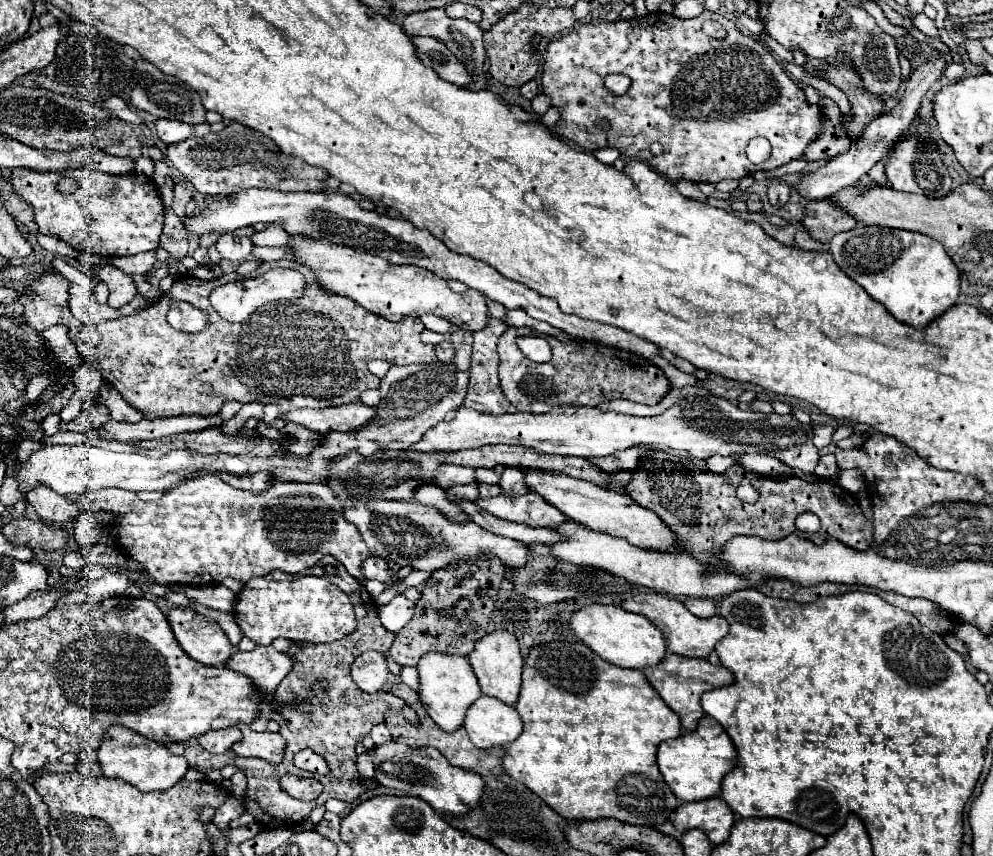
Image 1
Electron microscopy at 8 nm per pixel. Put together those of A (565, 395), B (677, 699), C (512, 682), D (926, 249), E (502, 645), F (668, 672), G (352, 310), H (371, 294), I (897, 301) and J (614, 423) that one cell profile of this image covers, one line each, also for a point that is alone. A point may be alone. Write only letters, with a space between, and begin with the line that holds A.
A
B F
C E
D I
G
H
J

